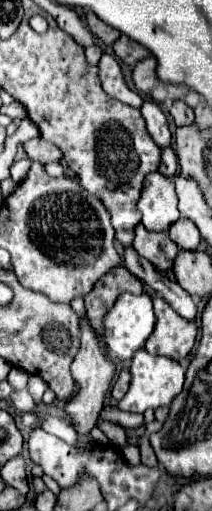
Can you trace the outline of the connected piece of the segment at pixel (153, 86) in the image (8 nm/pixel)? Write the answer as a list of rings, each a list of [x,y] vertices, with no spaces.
[[[147,57],[135,65],[133,83],[135,83],[137,93],[155,103],[183,99],[187,93],[187,87],[185,85],[169,85],[169,83],[159,81],[155,75],[155,67],[157,67],[157,61],[153,57]]]

